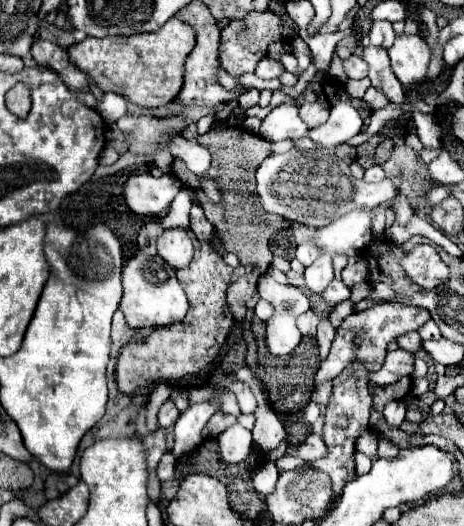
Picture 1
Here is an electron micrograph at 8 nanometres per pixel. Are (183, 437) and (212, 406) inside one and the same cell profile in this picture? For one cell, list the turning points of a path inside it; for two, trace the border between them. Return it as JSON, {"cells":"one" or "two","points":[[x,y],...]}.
{"cells":"one","points":[[191,418]]}

